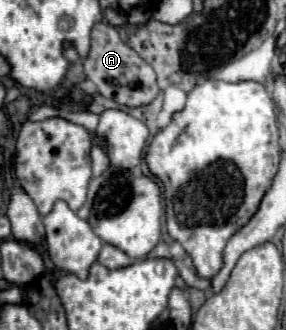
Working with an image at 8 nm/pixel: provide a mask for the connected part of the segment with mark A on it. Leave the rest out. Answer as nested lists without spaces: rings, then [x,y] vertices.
[[[100,22],[92,28],[92,46],[90,46],[88,58],[84,60],[84,76],[96,84],[98,94],[102,94],[104,98],[116,100],[118,104],[124,104],[124,106],[148,104],[160,92],[160,88],[156,84],[154,68],[148,62],[144,62],[120,38],[120,34],[116,32],[114,26],[110,26],[106,22]]]

